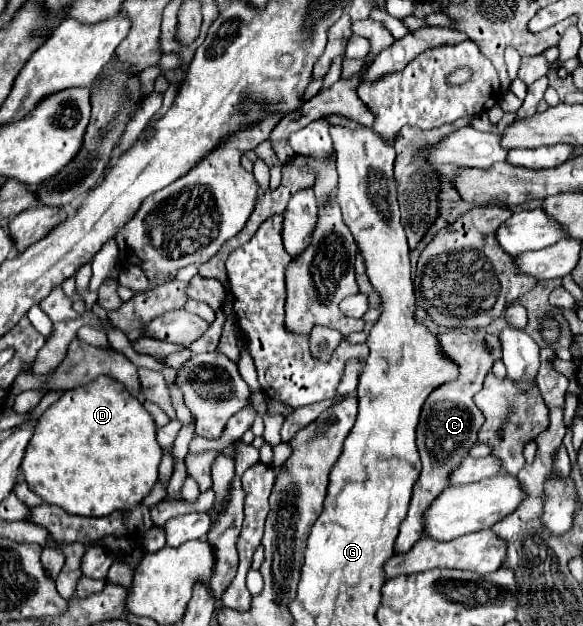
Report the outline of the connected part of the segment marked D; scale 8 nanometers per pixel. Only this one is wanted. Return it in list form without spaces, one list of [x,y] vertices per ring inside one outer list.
[[[97,377],[87,385],[65,391],[43,415],[25,449],[21,471],[33,493],[45,503],[59,505],[65,511],[89,517],[109,515],[113,511],[139,505],[157,483],[157,469],[163,457],[155,439],[155,421],[139,399],[131,397],[121,383],[109,377]]]

